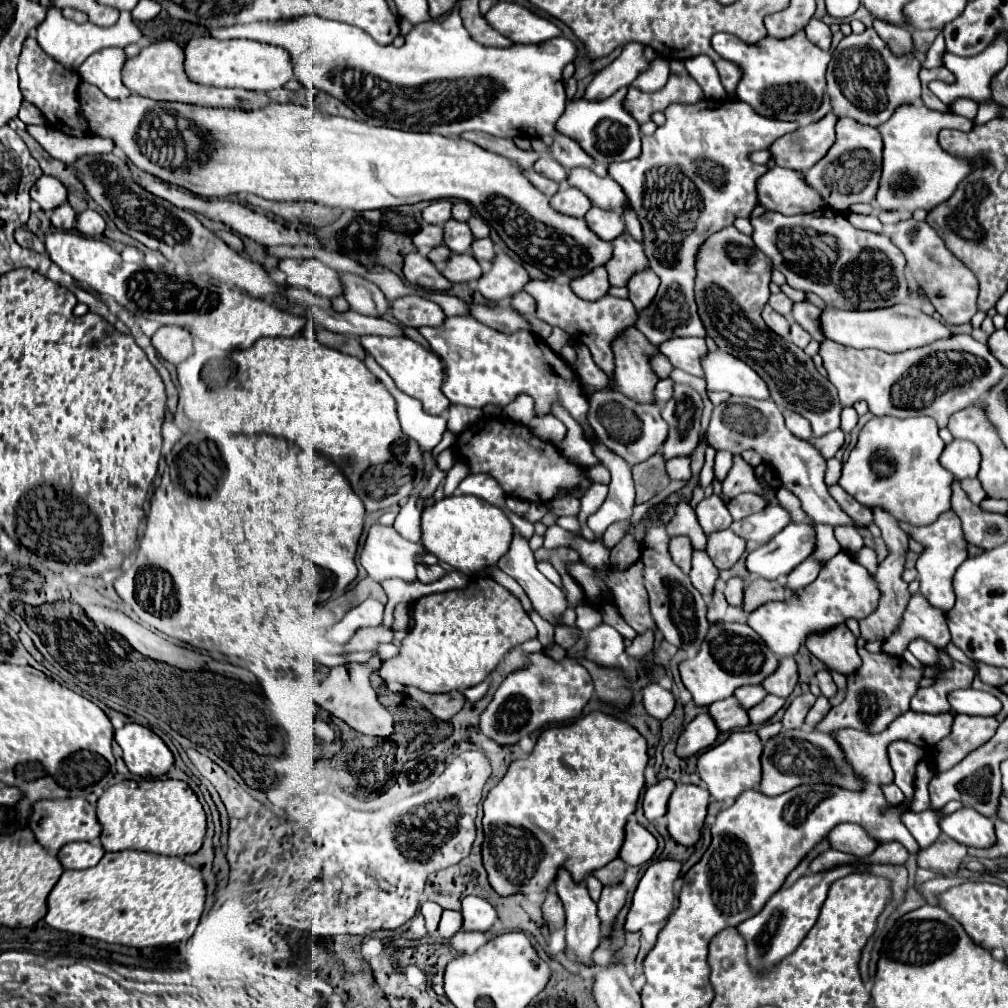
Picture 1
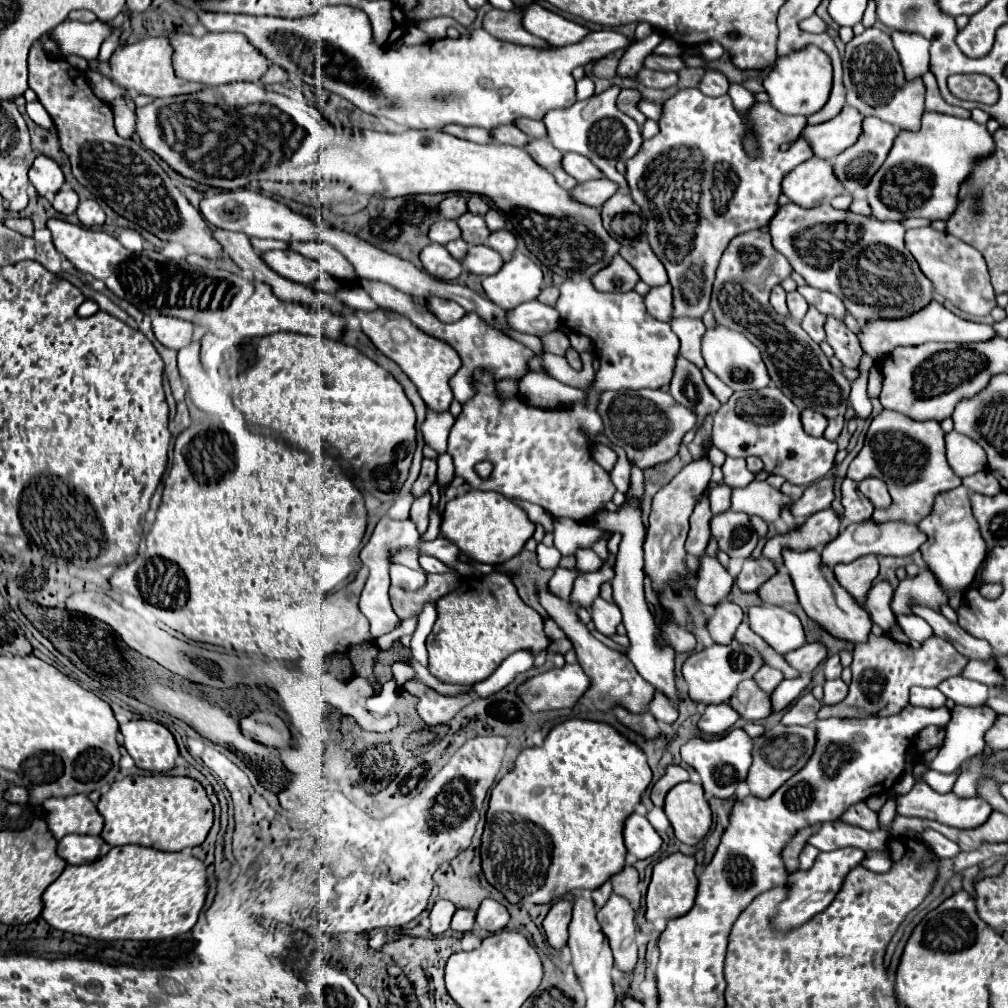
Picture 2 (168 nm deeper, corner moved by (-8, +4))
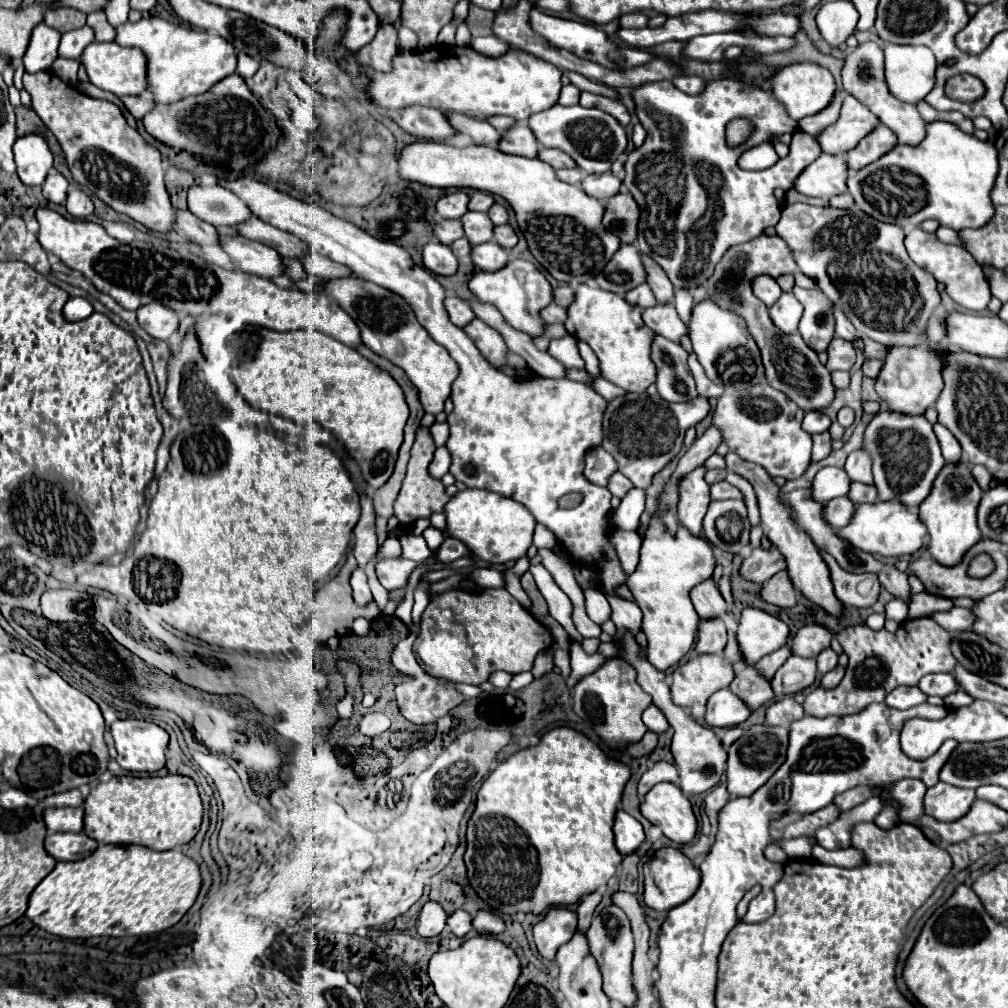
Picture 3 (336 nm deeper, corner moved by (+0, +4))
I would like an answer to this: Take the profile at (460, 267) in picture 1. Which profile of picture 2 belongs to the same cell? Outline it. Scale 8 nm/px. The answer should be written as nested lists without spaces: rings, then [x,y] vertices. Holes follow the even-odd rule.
[[[480,245],[480,247],[470,247],[468,255],[462,263],[468,271],[472,271],[476,275],[492,275],[492,273],[500,271],[500,267],[504,265],[504,259],[490,247]]]

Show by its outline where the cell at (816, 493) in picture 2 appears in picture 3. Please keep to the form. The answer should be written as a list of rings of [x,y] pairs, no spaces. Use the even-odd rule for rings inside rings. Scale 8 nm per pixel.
[[[824,467],[816,473],[810,491],[812,491],[812,499],[816,503],[826,503],[828,499],[846,495],[848,487],[850,487],[850,479],[844,469]]]

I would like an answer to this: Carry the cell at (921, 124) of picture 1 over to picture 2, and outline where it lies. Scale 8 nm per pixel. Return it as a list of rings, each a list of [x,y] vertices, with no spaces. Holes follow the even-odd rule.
[[[926,111],[920,131],[900,131],[884,165],[866,185],[872,215],[880,221],[904,221],[910,217],[948,221],[952,211],[956,211],[960,185],[972,173],[976,159],[984,159],[984,155],[992,155],[992,151],[994,139],[986,125]]]

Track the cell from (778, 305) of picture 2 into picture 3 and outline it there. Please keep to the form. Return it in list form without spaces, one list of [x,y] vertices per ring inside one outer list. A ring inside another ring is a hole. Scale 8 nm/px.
[[[762,275],[760,279],[754,279],[754,281],[752,281],[752,289],[754,289],[754,295],[756,295],[766,307],[772,307],[772,305],[780,299],[780,295],[782,295],[778,283],[776,283],[772,277],[766,277],[766,275]]]

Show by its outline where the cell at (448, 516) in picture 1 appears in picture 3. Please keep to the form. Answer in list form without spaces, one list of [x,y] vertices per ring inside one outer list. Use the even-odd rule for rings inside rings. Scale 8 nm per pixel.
[[[484,489],[458,491],[446,503],[444,515],[446,515],[446,535],[466,543],[470,553],[486,563],[504,565],[508,561],[520,559],[532,545],[532,533],[536,525],[532,513],[526,511],[526,507],[522,507],[520,503],[502,497],[498,493],[490,493]]]

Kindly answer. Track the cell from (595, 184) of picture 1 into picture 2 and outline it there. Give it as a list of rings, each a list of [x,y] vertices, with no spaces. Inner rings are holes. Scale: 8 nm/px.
[[[564,153],[562,169],[574,179],[578,179],[580,183],[602,177],[602,171],[594,163],[590,163],[584,155],[578,155],[578,153]]]

